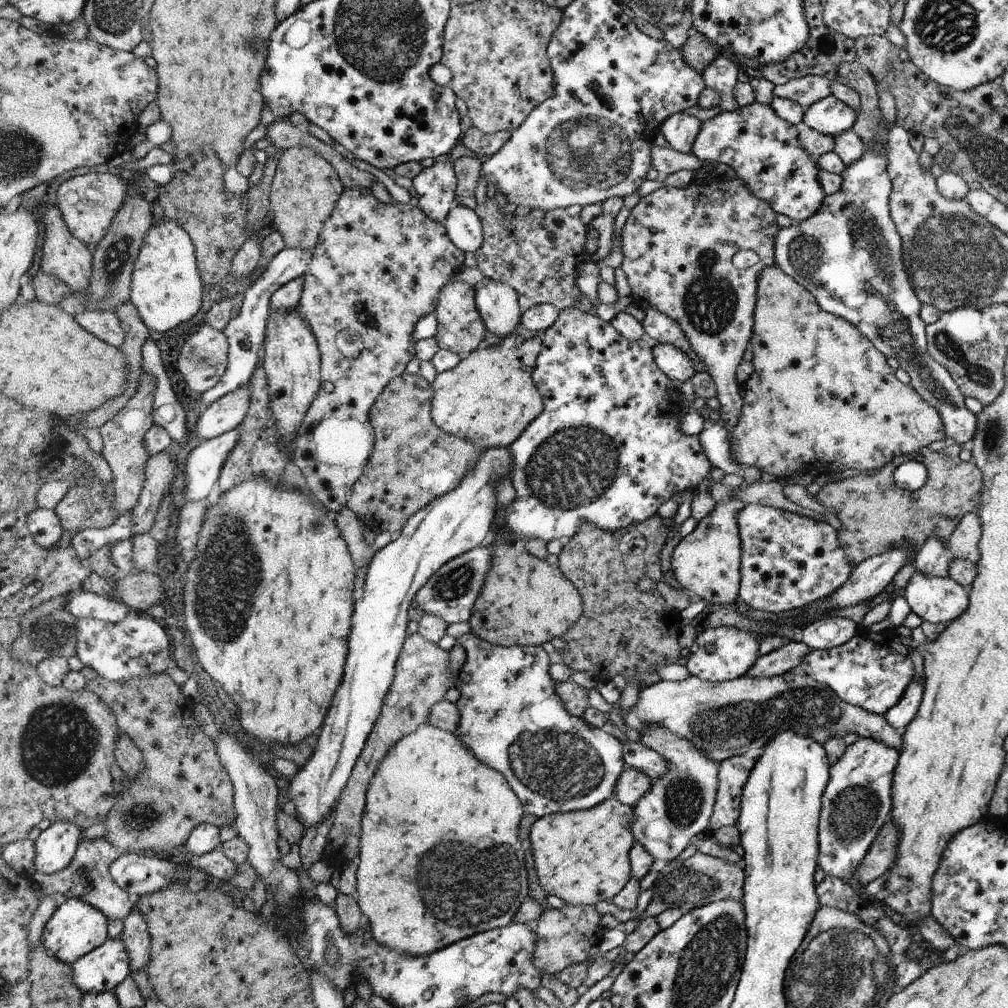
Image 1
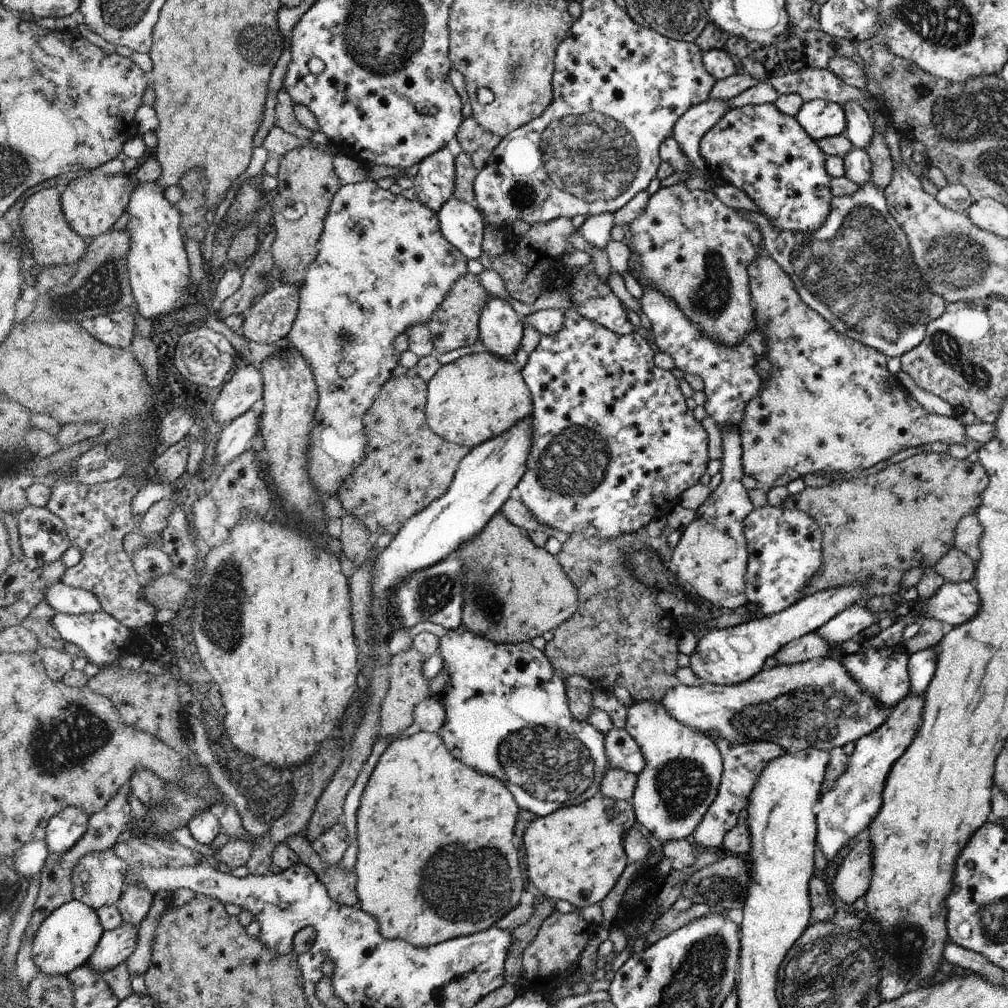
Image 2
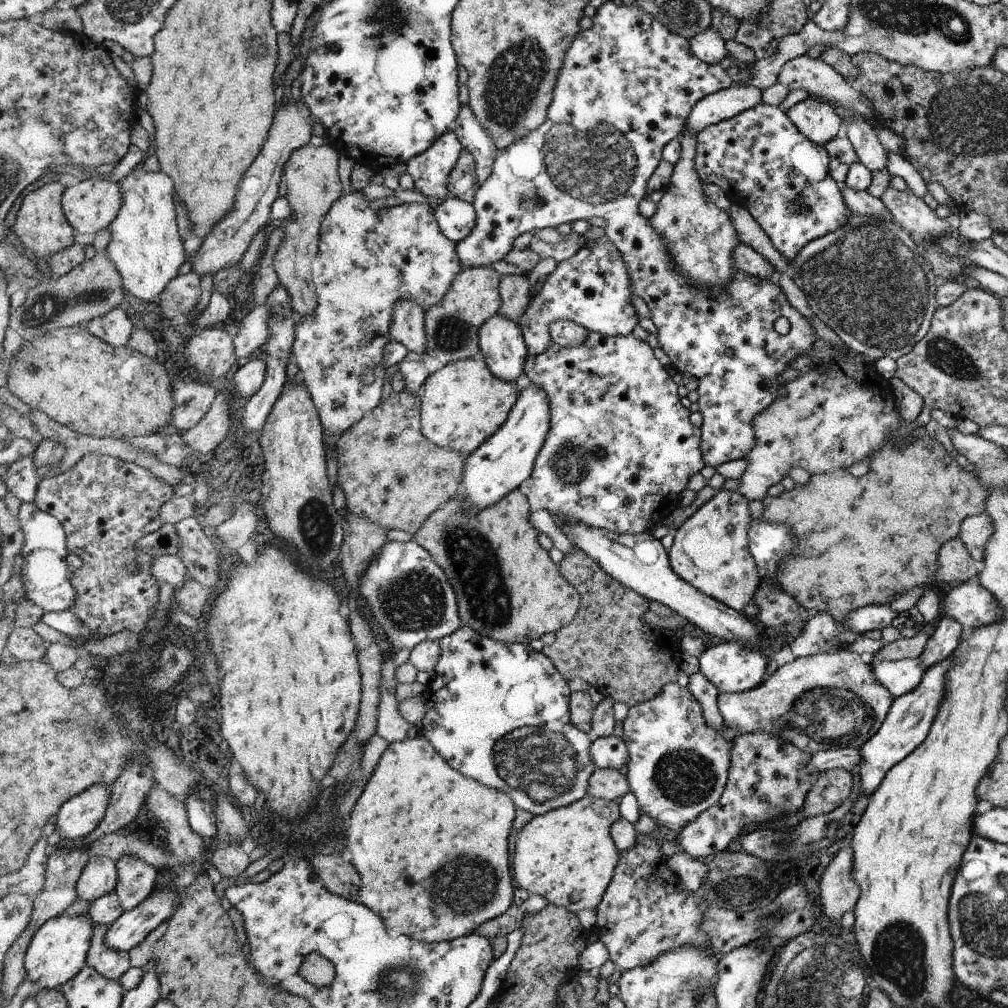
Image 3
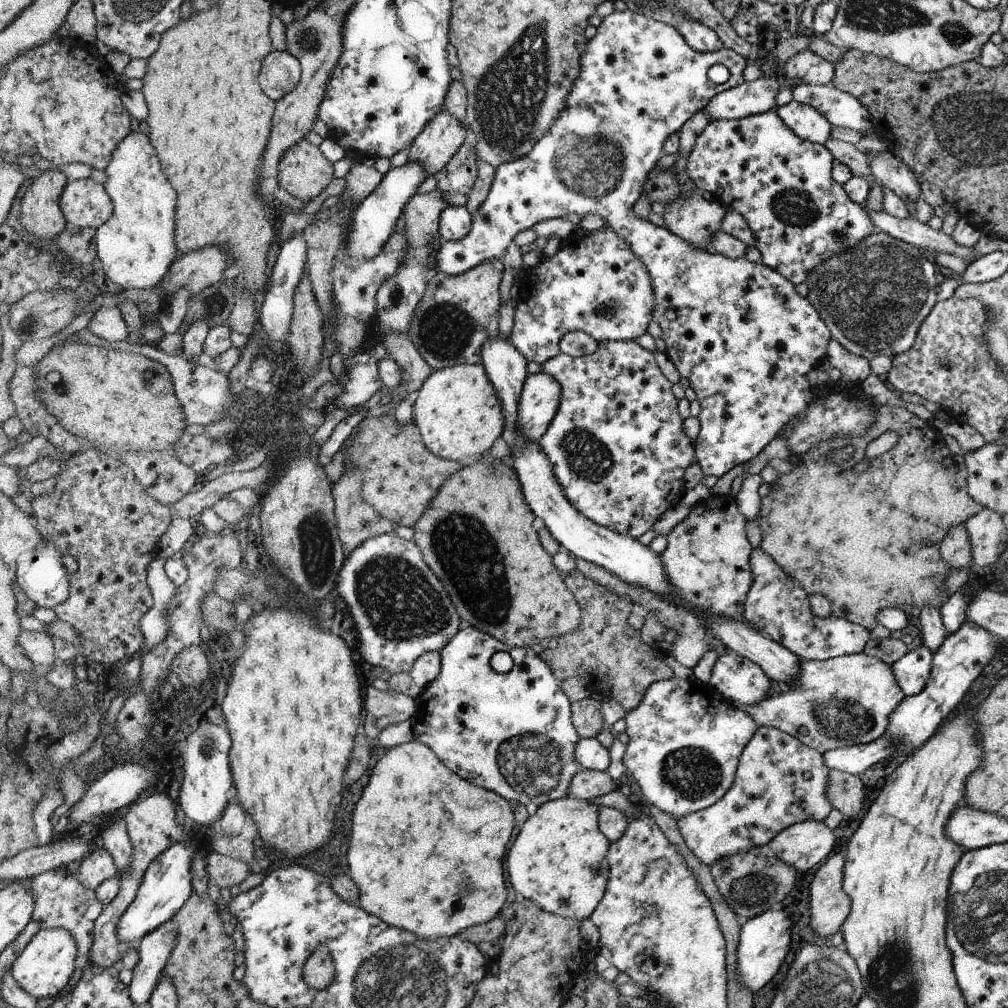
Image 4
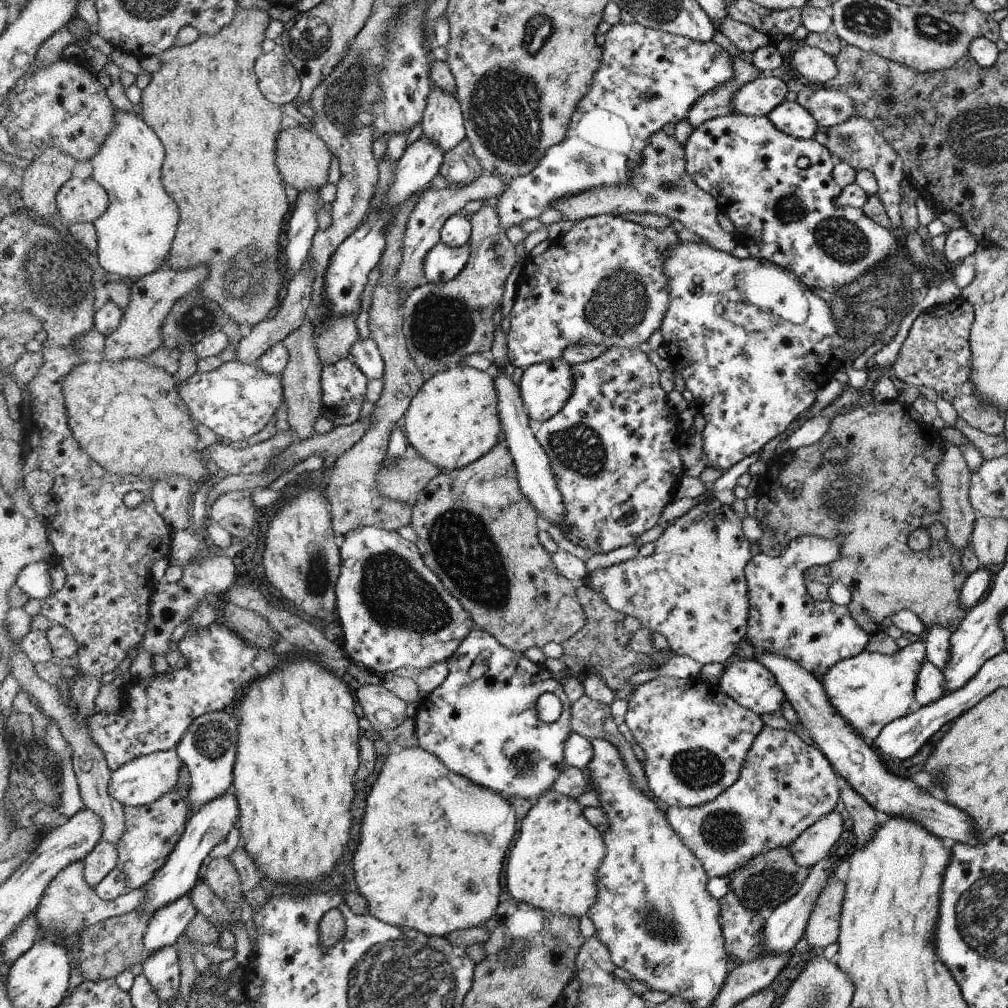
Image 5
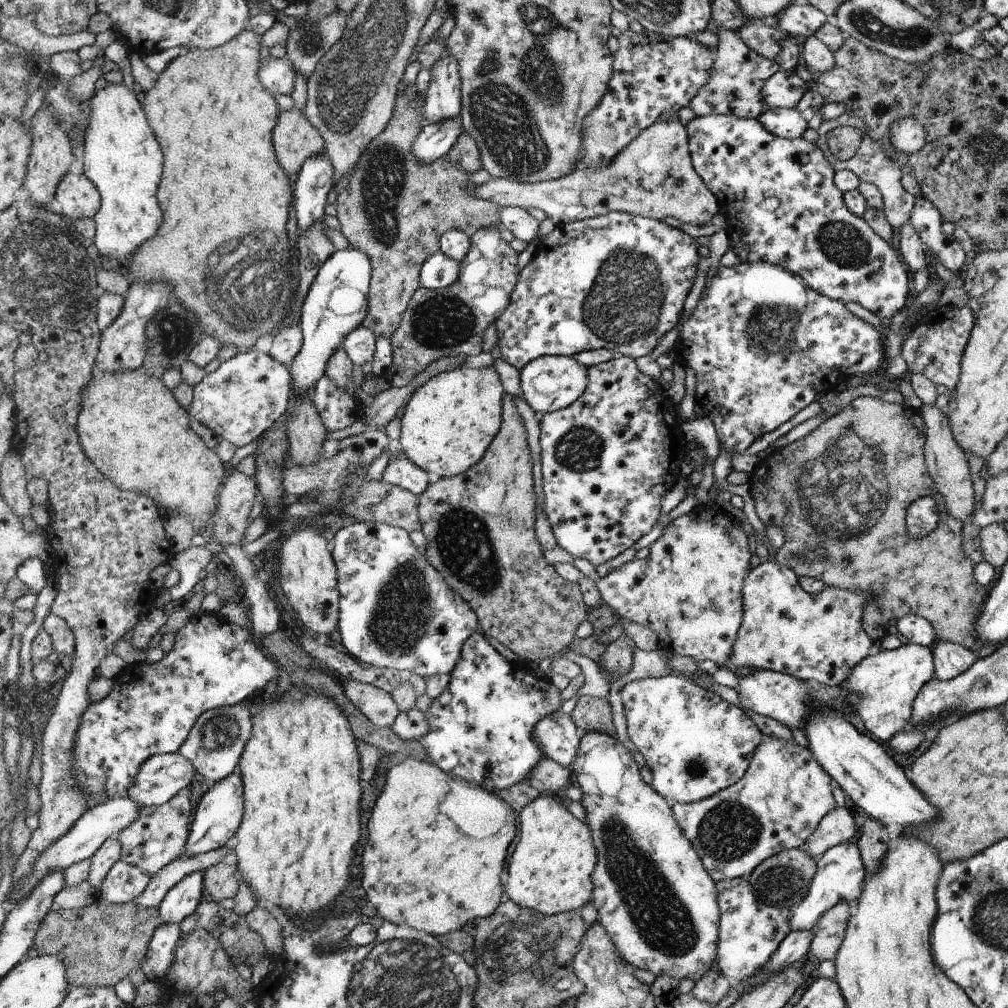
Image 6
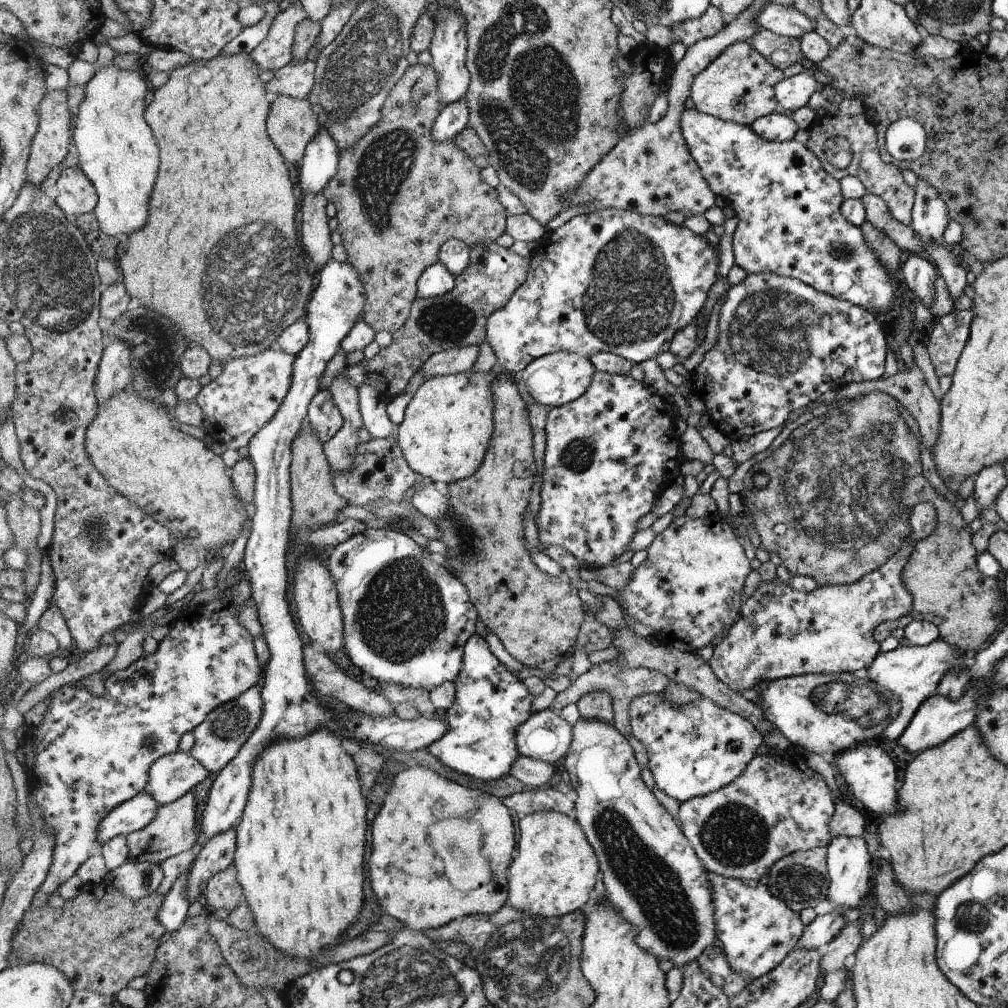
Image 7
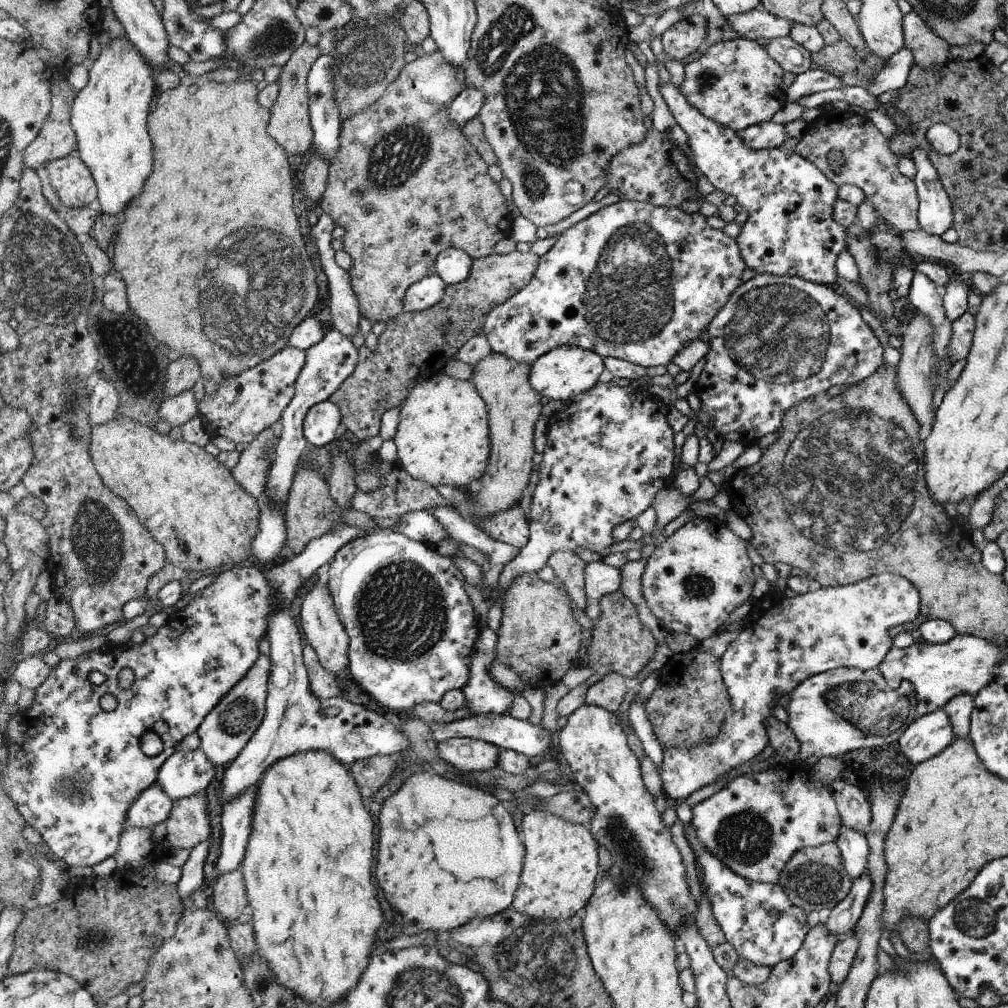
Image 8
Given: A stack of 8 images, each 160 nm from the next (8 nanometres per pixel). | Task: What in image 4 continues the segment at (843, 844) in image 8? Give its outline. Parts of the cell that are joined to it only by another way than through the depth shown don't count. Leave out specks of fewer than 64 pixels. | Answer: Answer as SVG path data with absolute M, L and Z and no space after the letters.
M772 908L757 917L748 919L746 924L741 926L741 934L737 948L738 968L735 977L739 978L739 983L751 990L754 994L765 984L768 984L778 972L784 958L788 956L790 950L790 937L792 919L784 910Z

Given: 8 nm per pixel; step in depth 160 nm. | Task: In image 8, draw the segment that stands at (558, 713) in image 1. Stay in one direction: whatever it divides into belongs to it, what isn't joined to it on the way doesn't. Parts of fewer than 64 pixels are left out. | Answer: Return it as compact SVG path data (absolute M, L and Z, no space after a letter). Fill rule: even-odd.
M484 628L478 632L474 652L470 654L470 681L461 689L464 708L473 716L508 714L515 693L495 682L489 672L497 654L498 634ZM453 737L437 744L438 756L458 771L484 772L498 765L501 749L480 738Z

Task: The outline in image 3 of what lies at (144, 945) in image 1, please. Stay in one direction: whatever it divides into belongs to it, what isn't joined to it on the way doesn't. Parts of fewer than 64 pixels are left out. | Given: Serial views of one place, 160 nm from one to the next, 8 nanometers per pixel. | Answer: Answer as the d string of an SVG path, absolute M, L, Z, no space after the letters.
M126 855L118 862L119 885L117 893L126 911L140 906L150 895L159 882L157 866L150 864L140 855Z

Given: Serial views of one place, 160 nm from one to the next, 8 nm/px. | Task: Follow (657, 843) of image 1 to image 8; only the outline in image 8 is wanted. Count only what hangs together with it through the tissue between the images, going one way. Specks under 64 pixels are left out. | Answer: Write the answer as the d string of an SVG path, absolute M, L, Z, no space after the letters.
M896 572L876 573L875 576L847 586L814 586L808 593L794 597L788 597L778 589L769 589L762 597L754 600L742 632L728 644L726 652L719 658L721 675L729 690L732 712L726 714L720 734L714 736L708 744L662 748L662 764L658 772L663 793L675 801L686 799L693 792L728 776L729 771L755 759L768 746L766 720L772 715L775 704L783 705L790 692L810 676L839 667L862 671L879 668L885 661L886 654L893 648L893 637L889 632L896 626L913 622L920 610L920 592L908 579Z

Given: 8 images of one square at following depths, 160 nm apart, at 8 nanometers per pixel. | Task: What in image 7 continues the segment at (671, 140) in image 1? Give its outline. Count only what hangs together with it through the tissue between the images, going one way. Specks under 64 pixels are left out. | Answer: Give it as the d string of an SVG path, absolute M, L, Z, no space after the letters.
M807 64L804 72L786 78L776 86L780 108L793 112L808 105L810 96L820 90L820 87L820 83L814 77L814 67Z

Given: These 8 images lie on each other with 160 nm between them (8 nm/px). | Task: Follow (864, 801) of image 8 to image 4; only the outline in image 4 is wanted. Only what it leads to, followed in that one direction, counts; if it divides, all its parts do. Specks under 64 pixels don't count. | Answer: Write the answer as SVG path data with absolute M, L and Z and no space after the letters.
M804 821L777 834L768 846L782 862L793 866L799 872L806 872L828 858L834 848L834 831L824 821Z

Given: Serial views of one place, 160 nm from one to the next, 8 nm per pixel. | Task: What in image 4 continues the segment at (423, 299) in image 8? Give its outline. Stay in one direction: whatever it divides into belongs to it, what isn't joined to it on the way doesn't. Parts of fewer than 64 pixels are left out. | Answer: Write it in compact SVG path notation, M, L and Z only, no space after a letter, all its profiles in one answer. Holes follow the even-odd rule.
M630 9L624 12L615 10L606 18L603 18L600 26L597 28L595 37L592 37L590 44L587 45L586 54L582 58L582 70L579 75L578 82L574 86L567 99L567 107L561 113L559 120L554 124L553 128L537 142L537 146L526 157L518 160L500 165L496 170L496 178L493 182L492 190L485 202L479 209L479 212L474 215L474 224L470 229L468 236L460 241L444 241L441 240L441 245L435 254L435 272L443 272L447 275L456 276L465 273L467 270L473 269L475 266L482 264L487 260L493 258L504 257L506 249L514 236L523 230L533 228L539 222L555 219L566 216L566 214L579 214L584 217L586 214L595 213L604 216L605 225L612 227L619 235L629 242L631 249L643 260L643 263L650 270L651 281L654 282L655 298L657 299L657 306L655 307L654 318L661 326L663 336L666 343L666 351L668 358L674 363L676 370L681 377L686 378L689 386L696 392L697 400L701 406L701 413L697 416L701 427L697 442L697 457L695 460L700 465L705 476L712 475L716 478L724 477L729 470L735 466L748 463L755 456L758 456L764 447L773 439L780 435L785 426L791 422L791 419L798 417L808 408L813 401L813 394L810 391L812 385L808 381L806 374L812 369L818 368L820 364L824 364L827 358L827 346L829 340L832 338L831 330L827 326L824 319L818 310L812 308L812 303L808 304L806 298L802 298L796 291L795 284L790 282L784 275L777 270L766 266L764 263L757 264L748 261L746 257L739 259L731 259L726 255L716 253L710 248L695 247L686 239L674 234L665 227L654 225L649 220L640 218L634 211L634 203L640 198L643 193L645 182L648 181L649 174L653 168L657 166L658 160L664 155L662 146L664 141L679 132L682 125L694 116L694 113L704 109L718 93L728 90L729 88L741 85L744 82L742 72L746 67L746 60L737 51L723 46L718 50L712 52L702 52L694 50L681 35L681 33L669 24L658 22L654 19L646 18L645 16L636 14ZM713 64L724 64L728 68L730 77L725 83L715 84L706 75L708 68Z

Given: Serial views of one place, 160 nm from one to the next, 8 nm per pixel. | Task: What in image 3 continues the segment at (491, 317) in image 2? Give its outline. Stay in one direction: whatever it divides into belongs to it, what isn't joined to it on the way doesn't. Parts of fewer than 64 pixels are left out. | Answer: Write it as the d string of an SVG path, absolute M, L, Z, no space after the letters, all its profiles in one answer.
M494 315L481 329L481 349L490 372L507 383L516 383L526 360L526 343L520 327L509 318Z

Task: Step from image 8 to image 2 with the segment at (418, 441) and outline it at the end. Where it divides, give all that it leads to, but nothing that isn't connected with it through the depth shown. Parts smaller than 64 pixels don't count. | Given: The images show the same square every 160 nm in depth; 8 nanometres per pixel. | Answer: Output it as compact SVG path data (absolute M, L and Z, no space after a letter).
M488 351L465 355L442 365L428 382L425 413L429 426L448 442L472 449L530 417L532 391L518 365L513 359L501 359Z

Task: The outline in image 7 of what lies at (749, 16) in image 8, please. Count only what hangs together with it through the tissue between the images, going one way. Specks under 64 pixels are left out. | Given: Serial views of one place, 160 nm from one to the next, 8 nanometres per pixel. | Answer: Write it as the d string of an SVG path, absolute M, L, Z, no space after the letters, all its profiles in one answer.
M768 3L759 10L755 22L758 30L766 29L777 35L798 39L804 33L814 30L816 22L805 17L794 7L785 7Z

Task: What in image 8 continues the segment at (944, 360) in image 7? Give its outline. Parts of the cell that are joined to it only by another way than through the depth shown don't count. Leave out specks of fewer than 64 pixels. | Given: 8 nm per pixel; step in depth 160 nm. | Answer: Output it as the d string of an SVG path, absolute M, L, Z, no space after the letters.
M965 313L951 323L951 328L952 336L950 336L950 342L948 342L948 362L953 365L969 357L977 322L972 314Z

